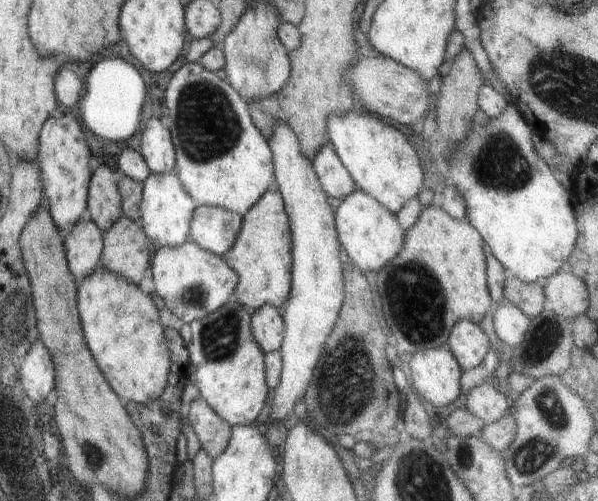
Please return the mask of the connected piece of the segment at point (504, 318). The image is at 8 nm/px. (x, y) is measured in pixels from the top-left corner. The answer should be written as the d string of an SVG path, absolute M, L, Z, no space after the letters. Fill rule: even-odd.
M501 301L501 303L494 305L492 314L497 337L515 349L525 337L529 317L519 307L515 307L507 301Z

